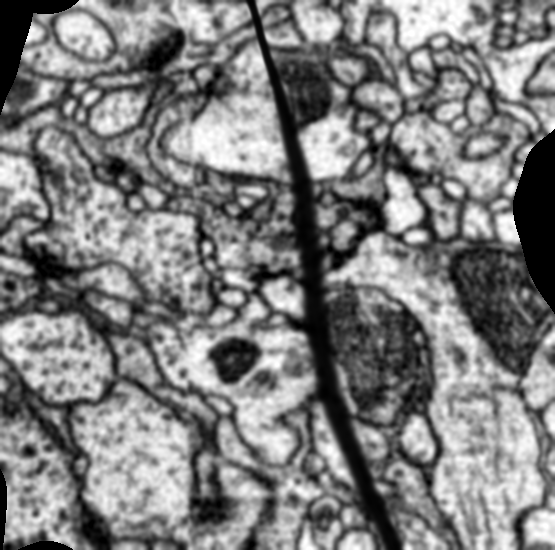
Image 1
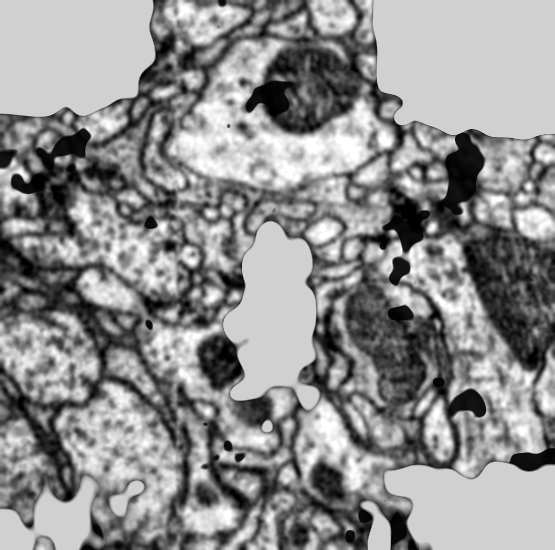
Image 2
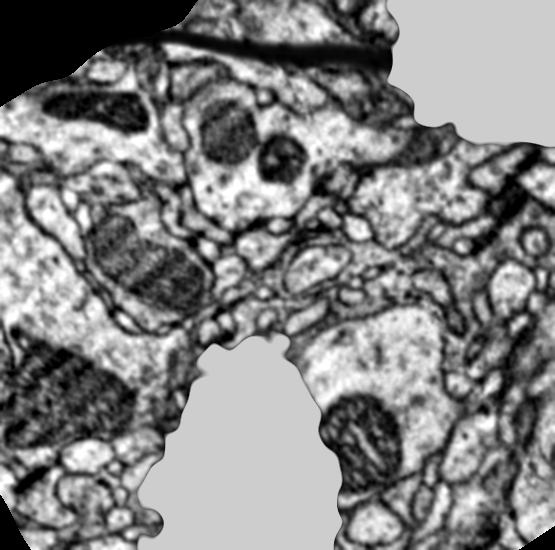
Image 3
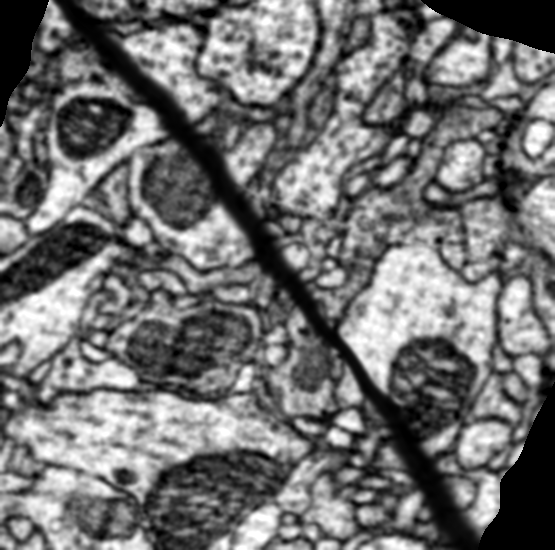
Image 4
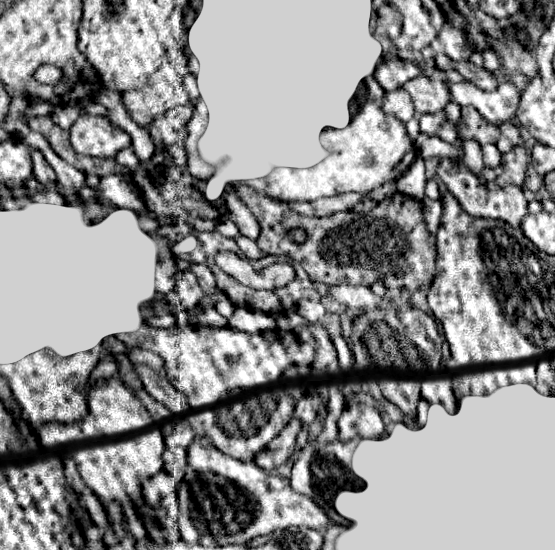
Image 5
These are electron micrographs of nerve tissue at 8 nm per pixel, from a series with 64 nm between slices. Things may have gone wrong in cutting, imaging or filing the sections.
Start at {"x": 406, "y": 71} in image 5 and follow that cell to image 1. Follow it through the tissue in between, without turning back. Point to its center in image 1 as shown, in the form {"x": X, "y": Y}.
{"x": 350, "y": 70}

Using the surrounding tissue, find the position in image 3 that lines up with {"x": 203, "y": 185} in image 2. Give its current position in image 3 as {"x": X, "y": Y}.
{"x": 389, "y": 293}

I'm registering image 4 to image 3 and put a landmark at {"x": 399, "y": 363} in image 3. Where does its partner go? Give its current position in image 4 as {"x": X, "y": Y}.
{"x": 416, "y": 294}

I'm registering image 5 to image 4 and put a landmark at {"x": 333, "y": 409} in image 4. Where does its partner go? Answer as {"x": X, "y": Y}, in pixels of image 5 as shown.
{"x": 406, "y": 199}

